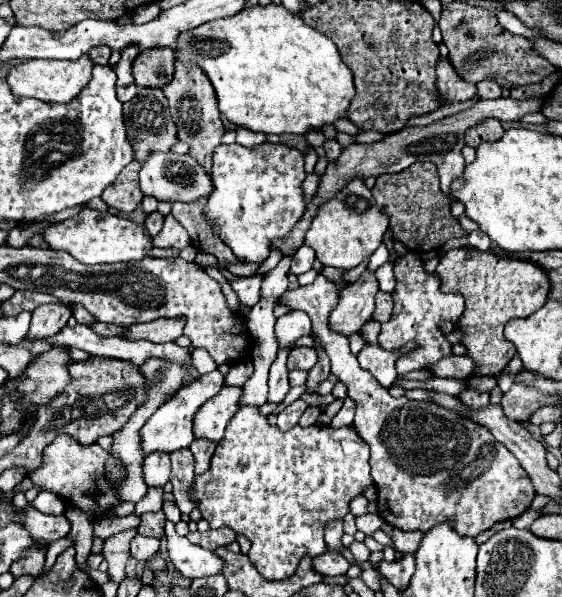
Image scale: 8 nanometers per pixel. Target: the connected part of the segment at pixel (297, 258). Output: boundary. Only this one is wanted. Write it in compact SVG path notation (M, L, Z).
M301 246L301 248L297 250L297 254L293 256L291 272L297 274L297 276L299 276L299 274L305 274L307 270L313 268L313 262L315 262L315 252L313 252L313 248Z

